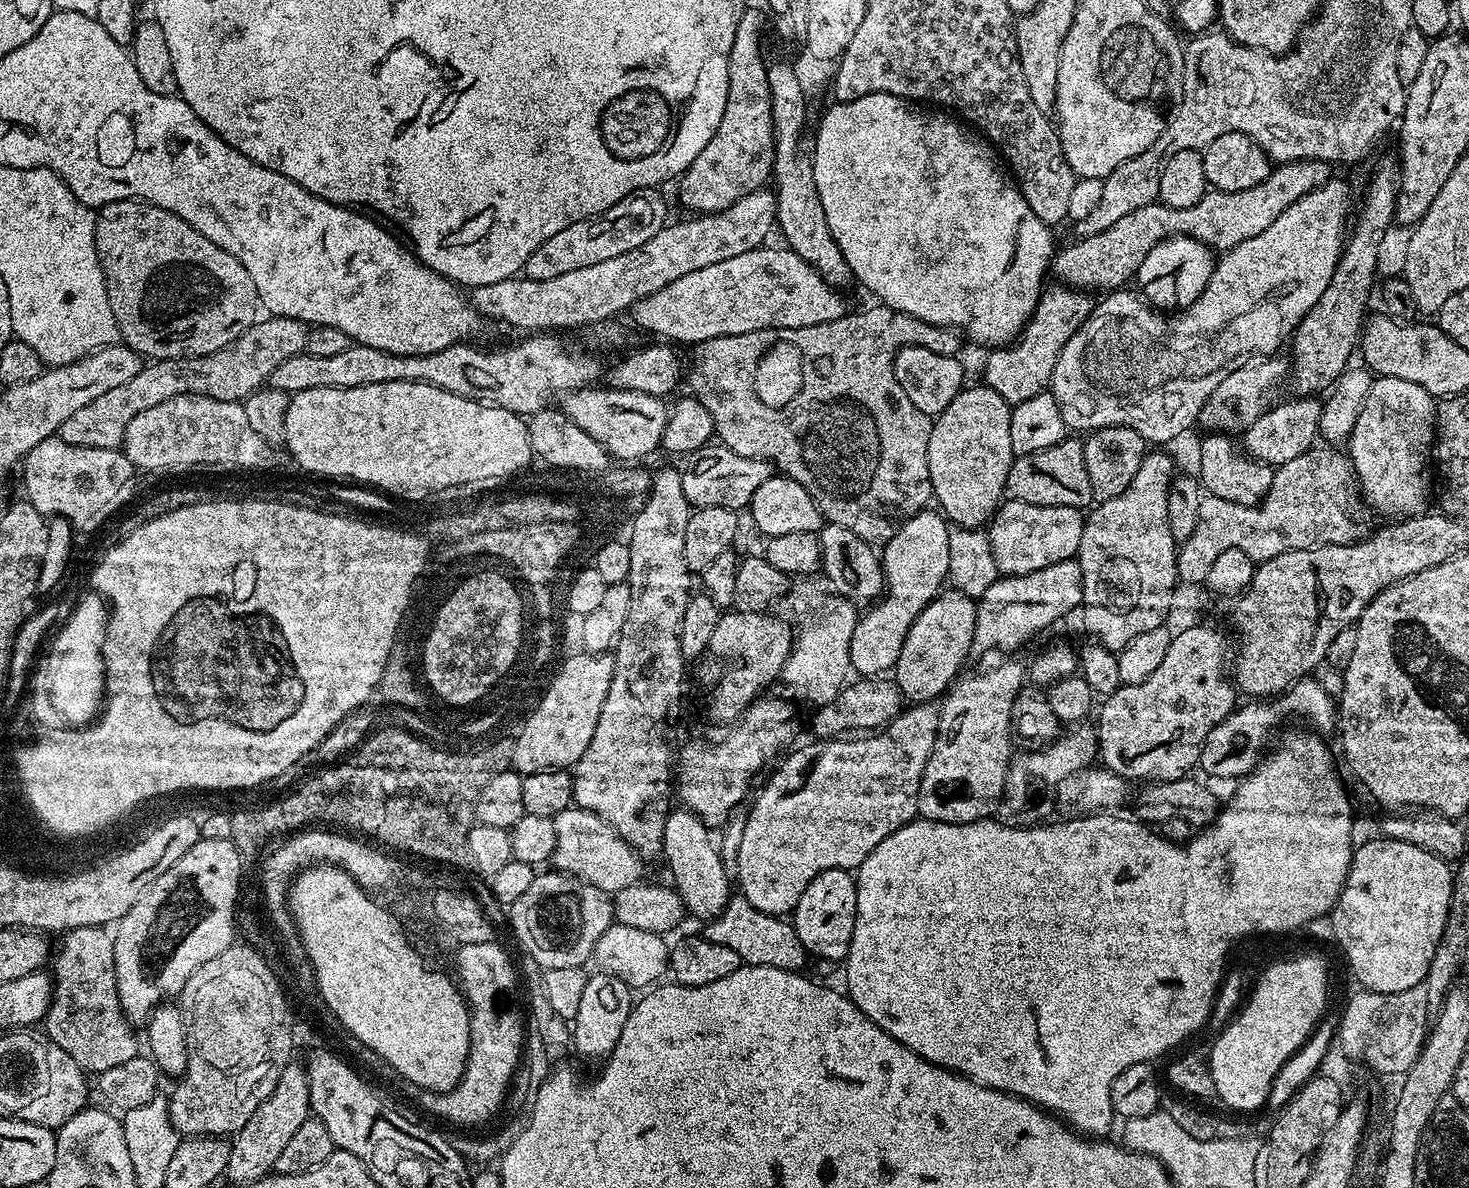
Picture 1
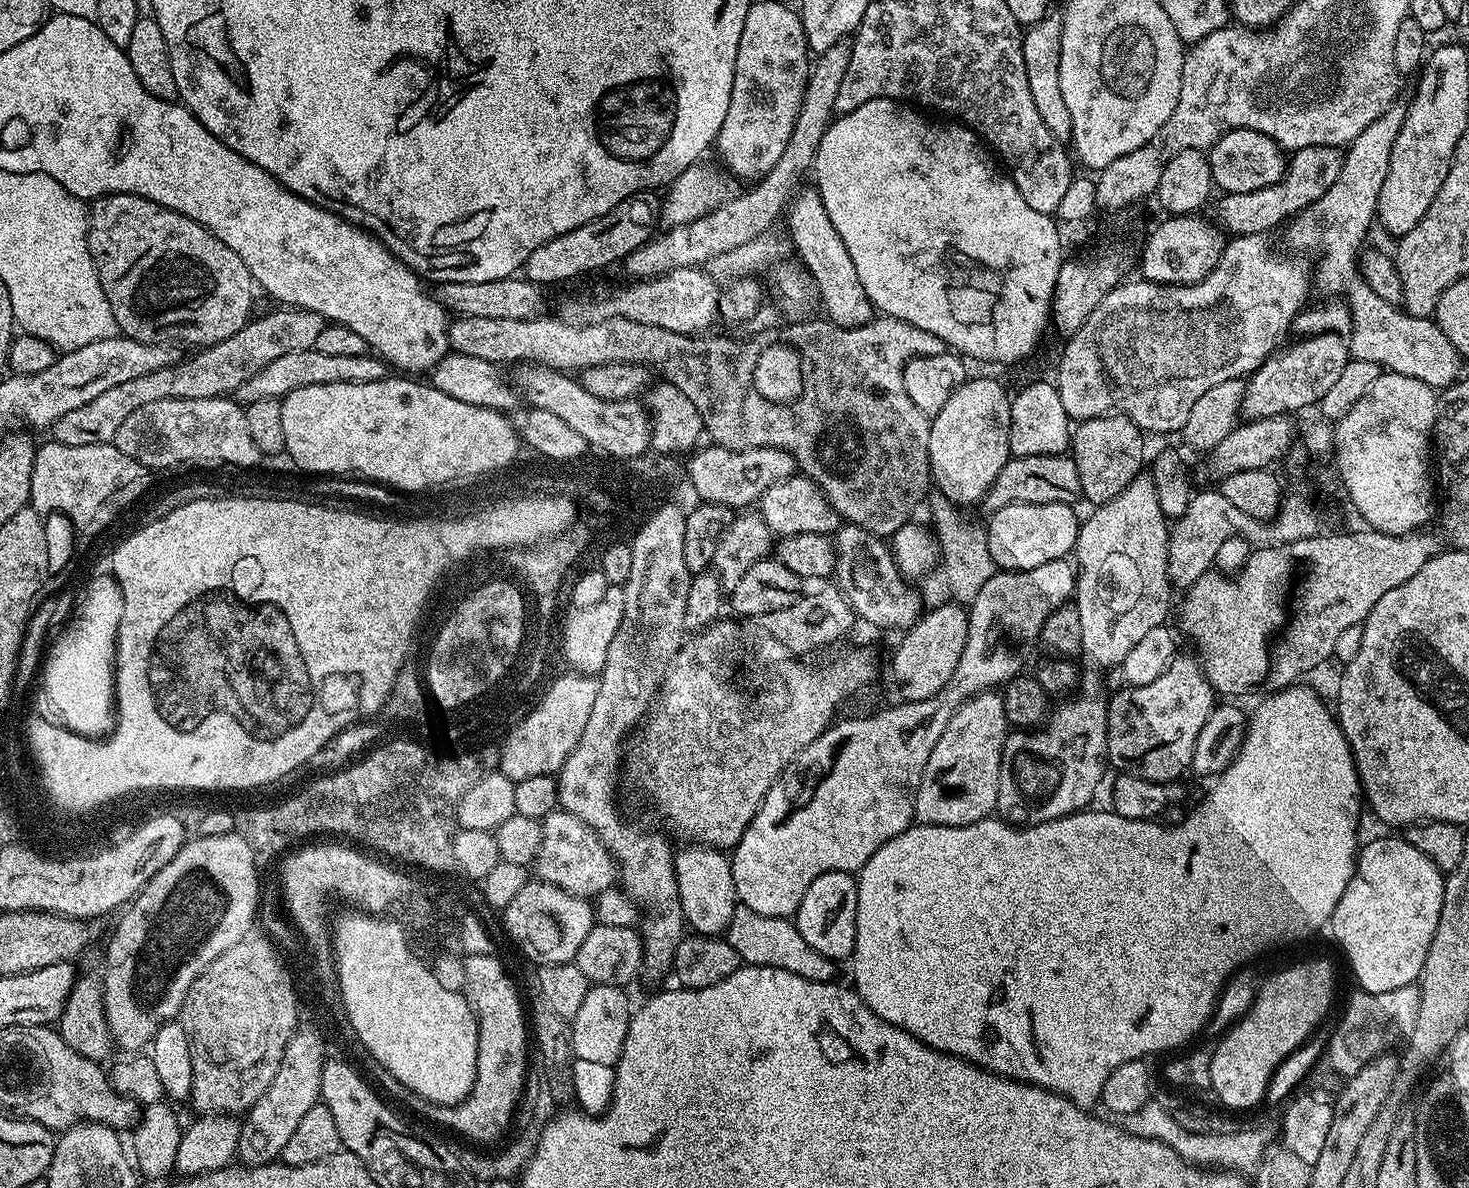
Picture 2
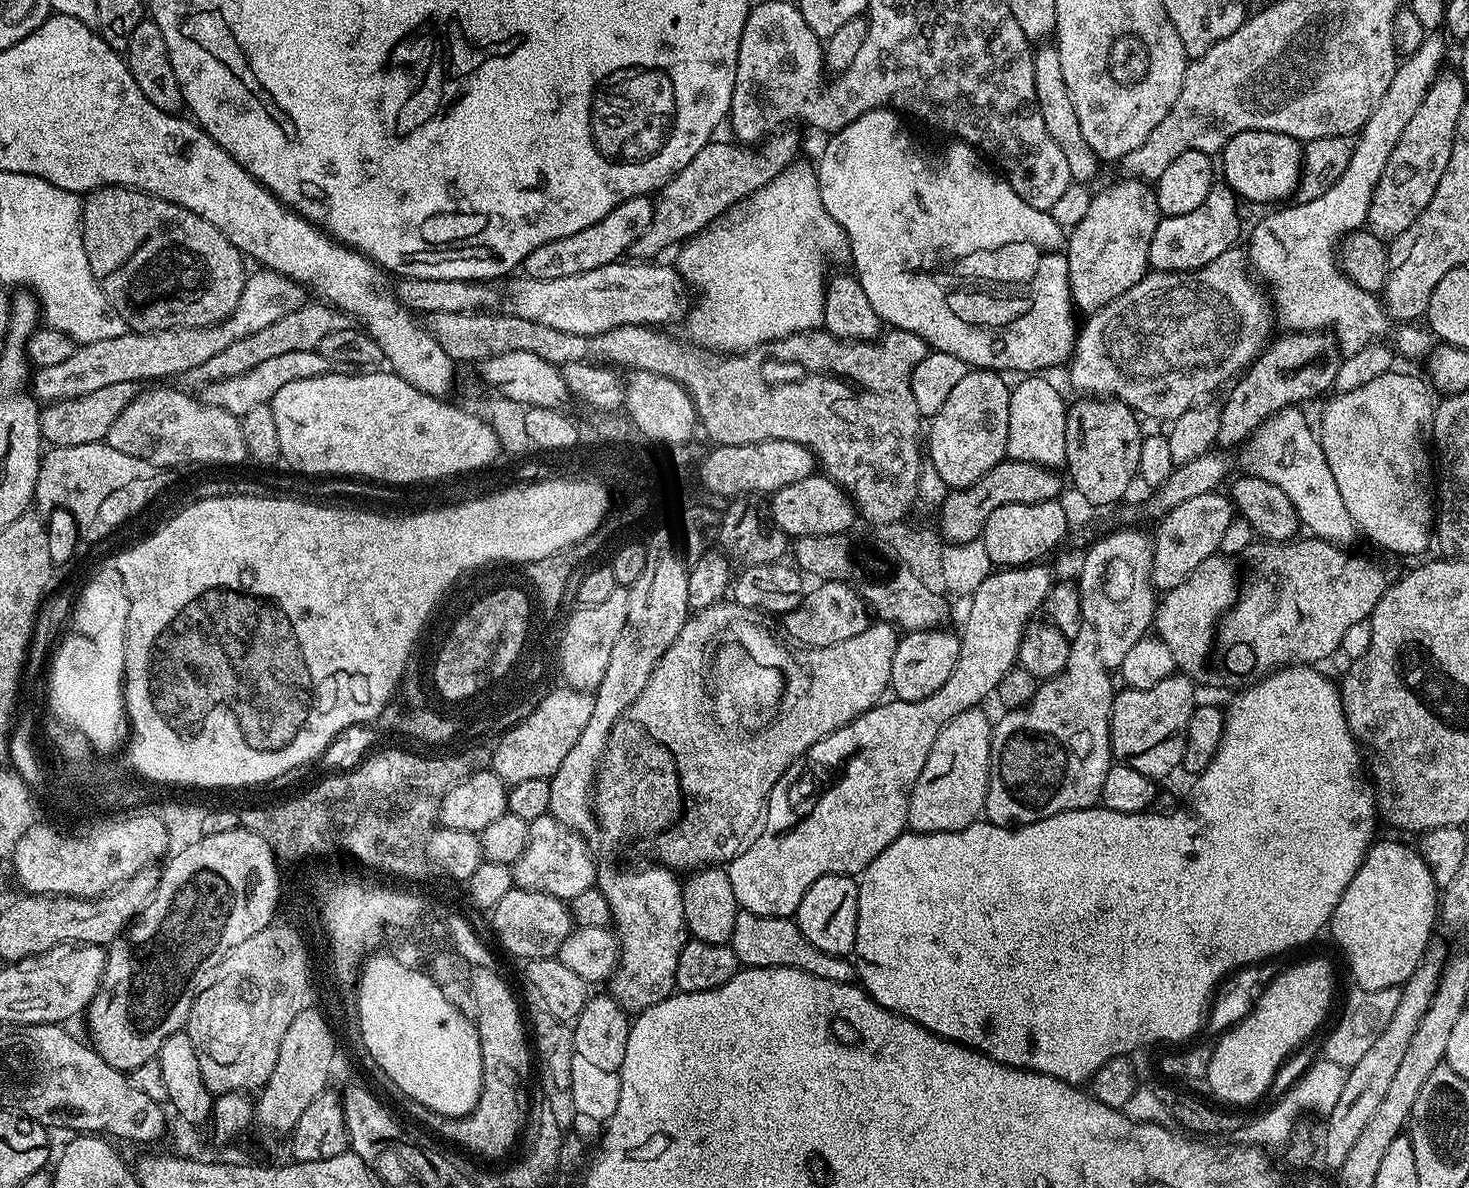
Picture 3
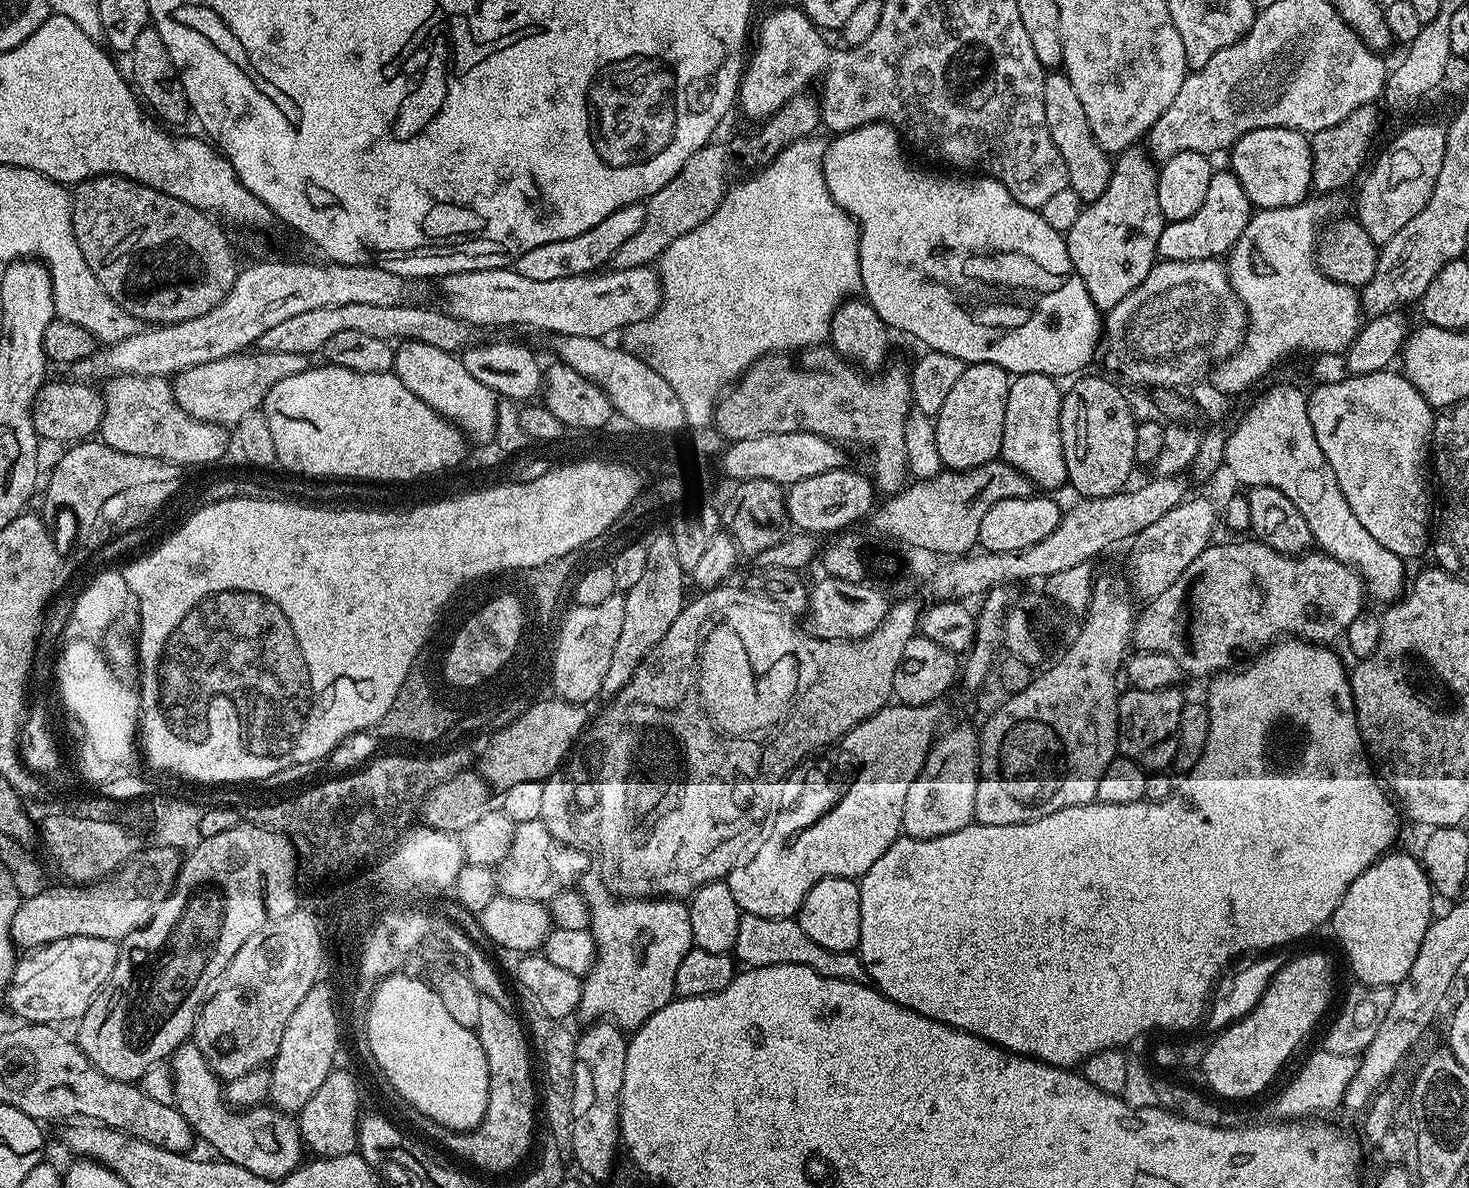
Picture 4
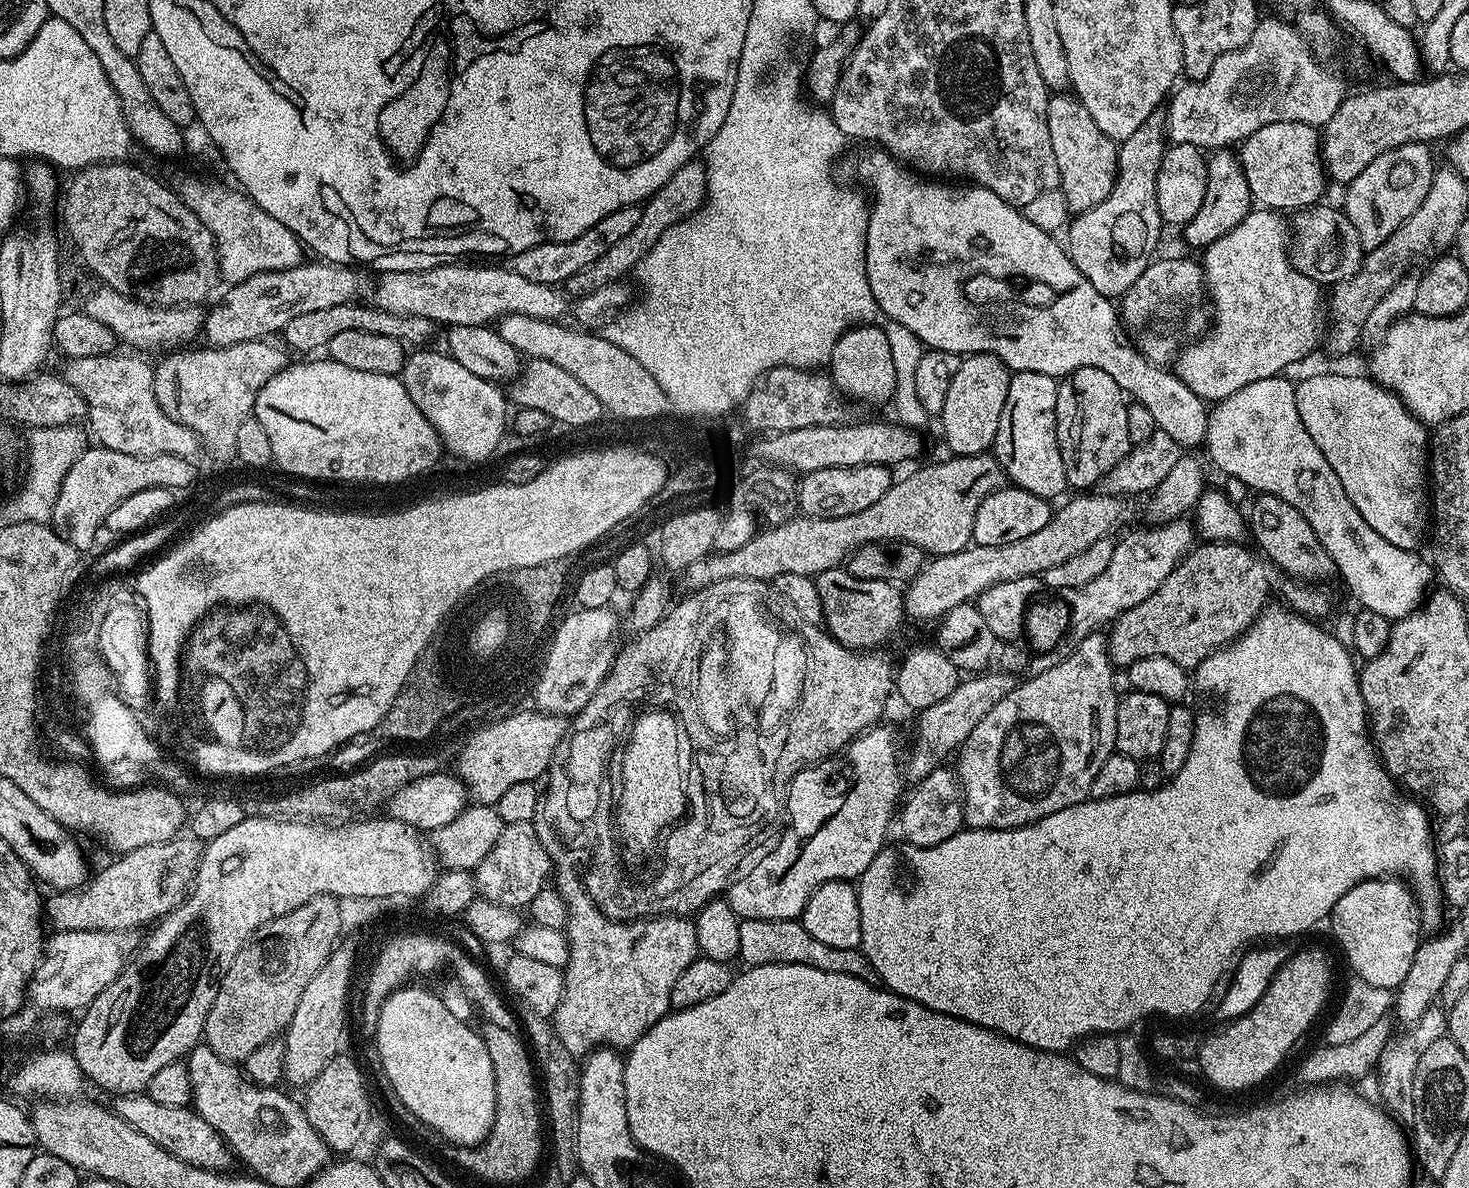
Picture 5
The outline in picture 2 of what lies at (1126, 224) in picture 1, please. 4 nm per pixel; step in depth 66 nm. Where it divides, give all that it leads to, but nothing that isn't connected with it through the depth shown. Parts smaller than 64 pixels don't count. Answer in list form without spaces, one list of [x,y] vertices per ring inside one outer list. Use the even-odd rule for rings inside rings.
[[[1306,146],[1297,148],[1287,157],[1284,177],[1274,186],[1262,186],[1262,190],[1250,190],[1250,194],[1221,195],[1216,204],[1219,227],[1232,236],[1264,236],[1280,223],[1291,221],[1293,217],[1310,208],[1334,182],[1342,170],[1344,157],[1341,149],[1330,146]],[[1220,219],[1220,220],[1219,220]],[[1284,220],[1284,221],[1283,221]]]

